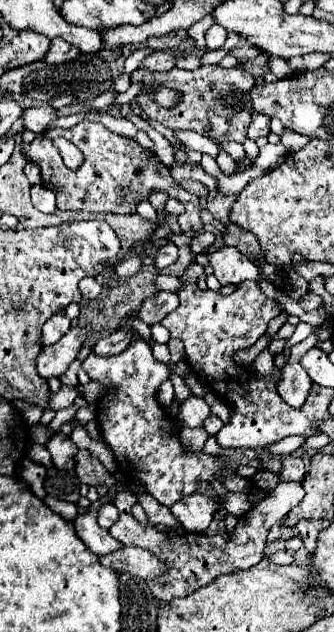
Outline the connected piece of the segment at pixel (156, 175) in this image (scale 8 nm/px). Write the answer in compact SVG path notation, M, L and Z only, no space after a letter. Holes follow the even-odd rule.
M81 121L71 129L53 127L45 135L37 135L31 143L23 143L21 151L27 161L35 163L41 169L43 185L57 195L57 209L63 209L63 211L83 209L91 213L103 211L103 213L133 215L137 209L137 203L149 199L153 191L165 191L169 197L175 197L181 203L185 203L187 211L185 215L179 217L179 225L185 231L185 235L193 239L203 229L203 223L199 219L199 197L181 189L177 181L171 177L169 167L165 167L153 151L143 149L137 141L117 135L99 123ZM57 137L65 137L67 141L71 141L83 151L85 163L81 169L71 171L65 167L59 155L59 149L53 145Z

